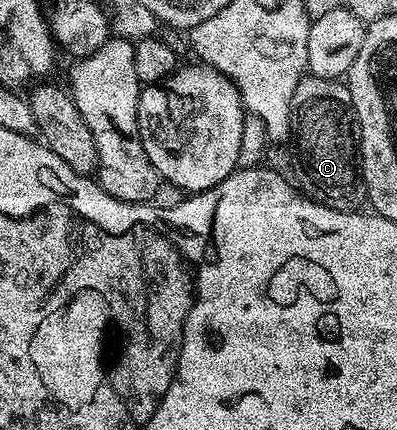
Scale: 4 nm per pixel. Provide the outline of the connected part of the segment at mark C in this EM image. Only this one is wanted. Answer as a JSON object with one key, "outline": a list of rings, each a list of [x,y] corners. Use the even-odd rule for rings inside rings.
{"outline":[[[305,75],[292,94],[290,140],[294,144],[294,176],[292,180],[303,194],[332,210],[359,211],[367,203],[366,186],[360,179],[360,137],[358,117],[354,114],[352,94],[341,79],[329,80]]]}

